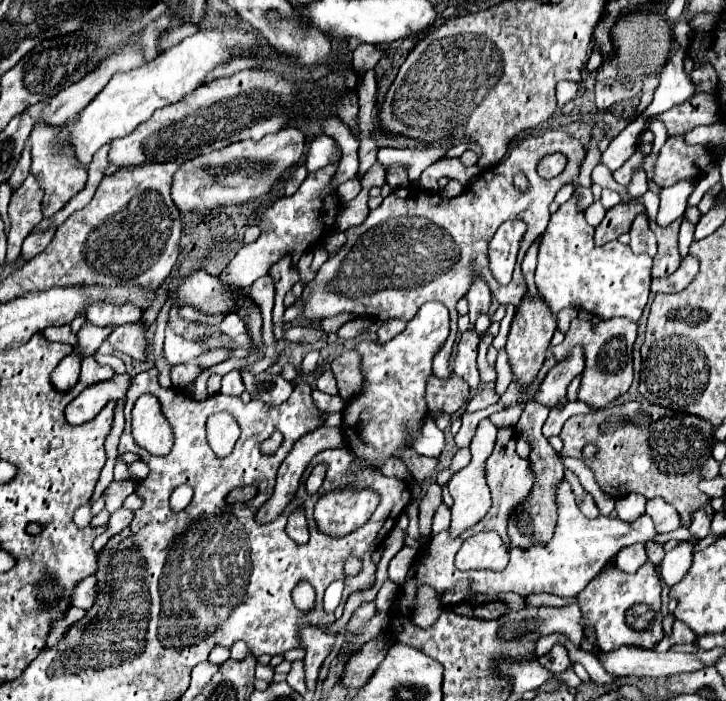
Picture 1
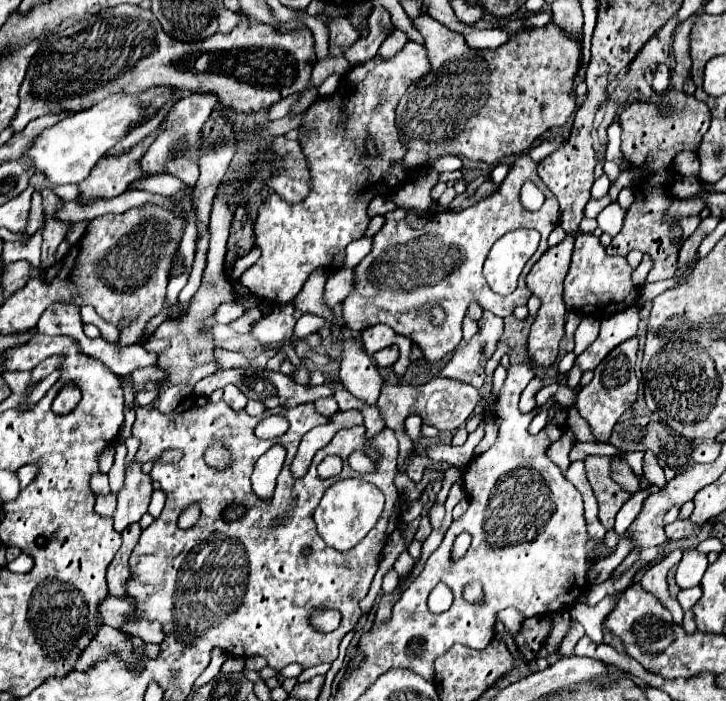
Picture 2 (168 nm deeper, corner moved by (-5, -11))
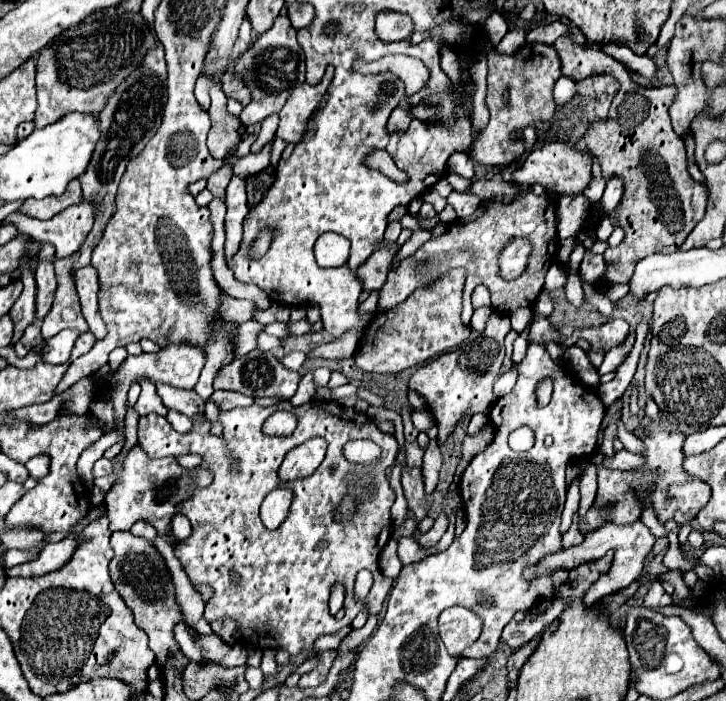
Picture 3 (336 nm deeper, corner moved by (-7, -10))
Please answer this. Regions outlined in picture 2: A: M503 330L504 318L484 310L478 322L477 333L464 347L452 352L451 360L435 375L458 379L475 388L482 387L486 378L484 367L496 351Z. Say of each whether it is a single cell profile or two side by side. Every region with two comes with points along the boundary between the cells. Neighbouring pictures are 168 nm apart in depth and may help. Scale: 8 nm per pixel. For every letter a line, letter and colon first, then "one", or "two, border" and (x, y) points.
A: one

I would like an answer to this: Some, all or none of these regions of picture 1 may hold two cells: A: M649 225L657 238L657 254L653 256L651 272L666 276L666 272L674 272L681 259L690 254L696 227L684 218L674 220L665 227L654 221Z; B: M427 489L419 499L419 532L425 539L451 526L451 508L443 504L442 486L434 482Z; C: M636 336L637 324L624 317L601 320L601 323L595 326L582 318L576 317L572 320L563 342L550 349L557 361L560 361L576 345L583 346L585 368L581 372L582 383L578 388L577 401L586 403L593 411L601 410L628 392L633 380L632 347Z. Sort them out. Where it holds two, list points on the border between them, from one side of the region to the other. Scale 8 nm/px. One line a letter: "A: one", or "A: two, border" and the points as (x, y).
A: two, border (682, 219), (677, 230), (677, 250), (681, 258)
B: two, border (442, 503), (433, 513), (430, 526), (431, 534)
C: one

